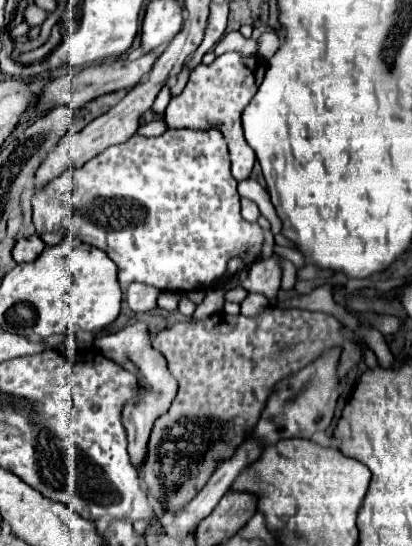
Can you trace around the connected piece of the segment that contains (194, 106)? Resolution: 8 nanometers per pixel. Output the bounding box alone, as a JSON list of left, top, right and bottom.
[165,51,261,181]

